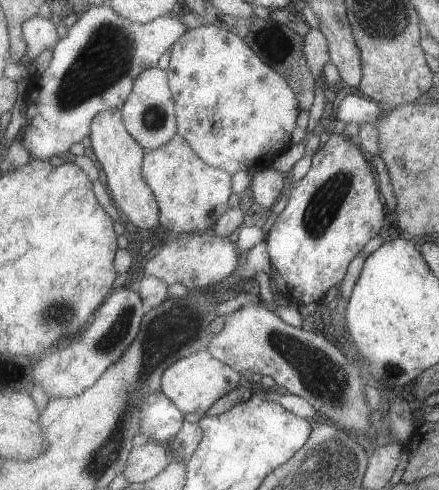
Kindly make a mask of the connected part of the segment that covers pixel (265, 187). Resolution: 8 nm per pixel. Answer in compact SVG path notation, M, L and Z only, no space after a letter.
M261 168L253 173L251 189L261 208L271 208L278 202L285 186L285 176L272 168Z

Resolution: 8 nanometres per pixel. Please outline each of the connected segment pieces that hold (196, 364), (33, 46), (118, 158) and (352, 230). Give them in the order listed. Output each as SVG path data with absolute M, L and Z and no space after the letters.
M208 350L199 351L179 362L175 362L173 366L167 368L163 380L161 380L161 388L175 404L185 413L204 414L225 394L229 394L231 390L235 390L237 386L243 383L243 378L231 365L221 362L215 358Z
M39 16L30 18L24 24L24 35L28 44L29 60L36 58L44 50L51 50L59 40L57 26L51 20Z
M111 108L95 116L91 128L92 150L106 175L107 192L117 210L122 212L122 220L130 221L139 229L158 228L161 226L160 204L142 171L146 150L125 126L121 109Z
M343 134L329 135L324 147L314 154L307 174L293 185L286 207L268 232L266 244L272 266L284 279L287 297L290 297L294 307L320 303L329 288L343 282L347 268L361 254L365 244L383 228L387 210L384 200L381 200L376 172L368 157L354 138Z

